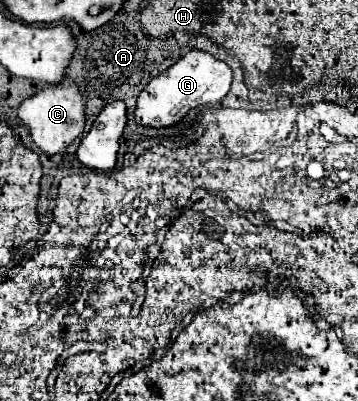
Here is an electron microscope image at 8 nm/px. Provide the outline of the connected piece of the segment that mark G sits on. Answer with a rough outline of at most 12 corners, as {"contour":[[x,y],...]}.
{"contour":[[192,49],[138,95],[134,119],[176,125],[218,105],[232,69]]}

